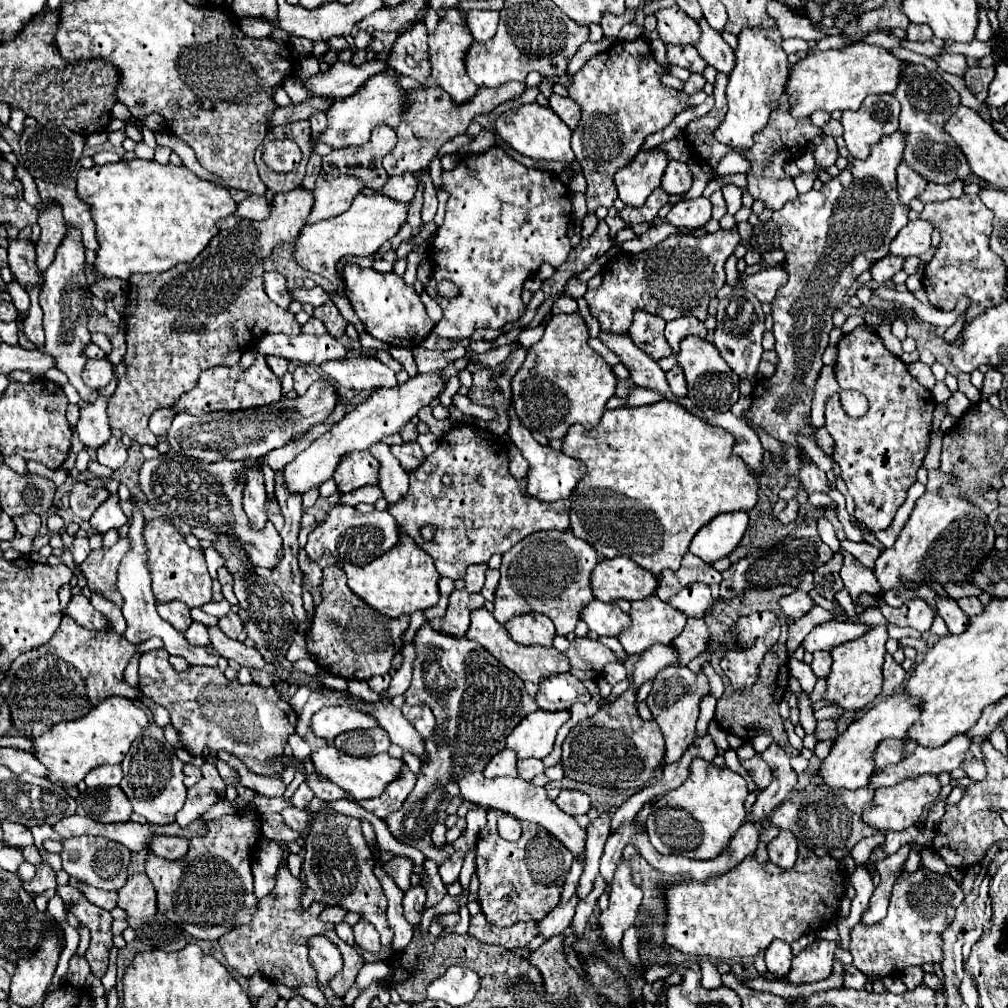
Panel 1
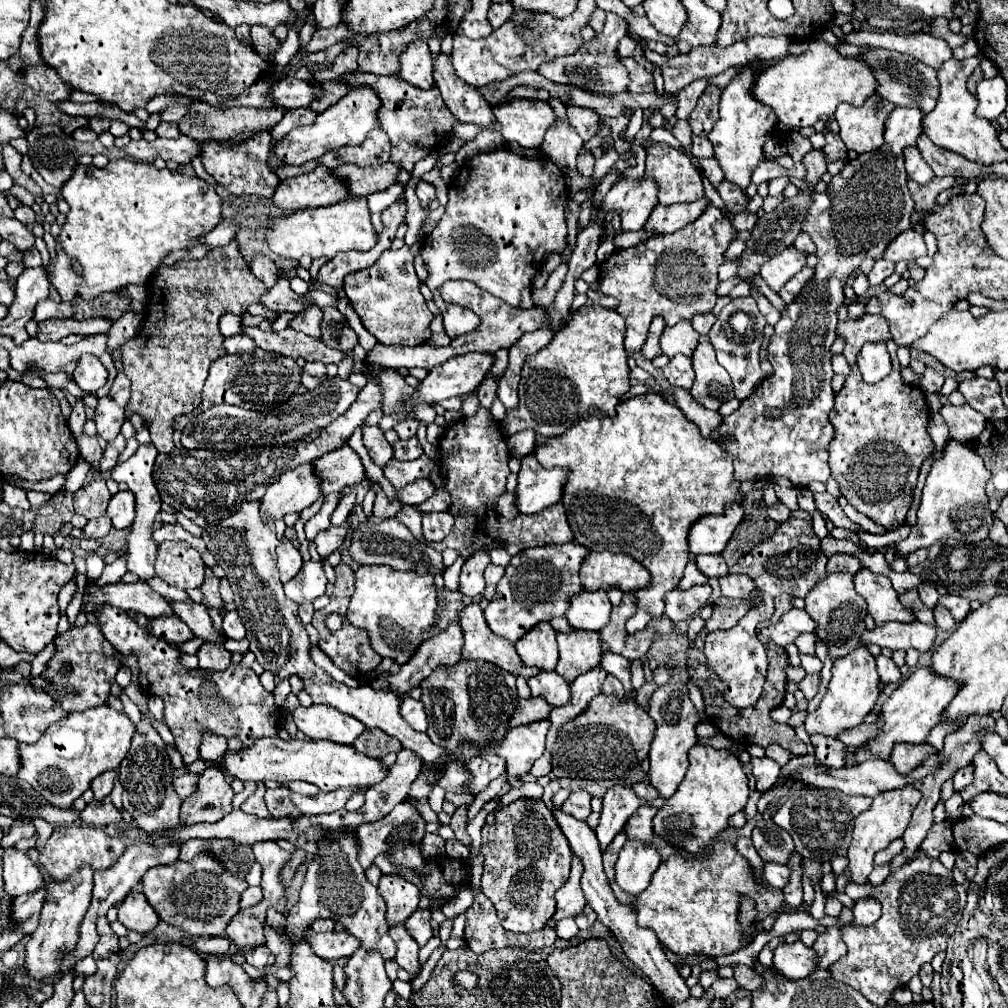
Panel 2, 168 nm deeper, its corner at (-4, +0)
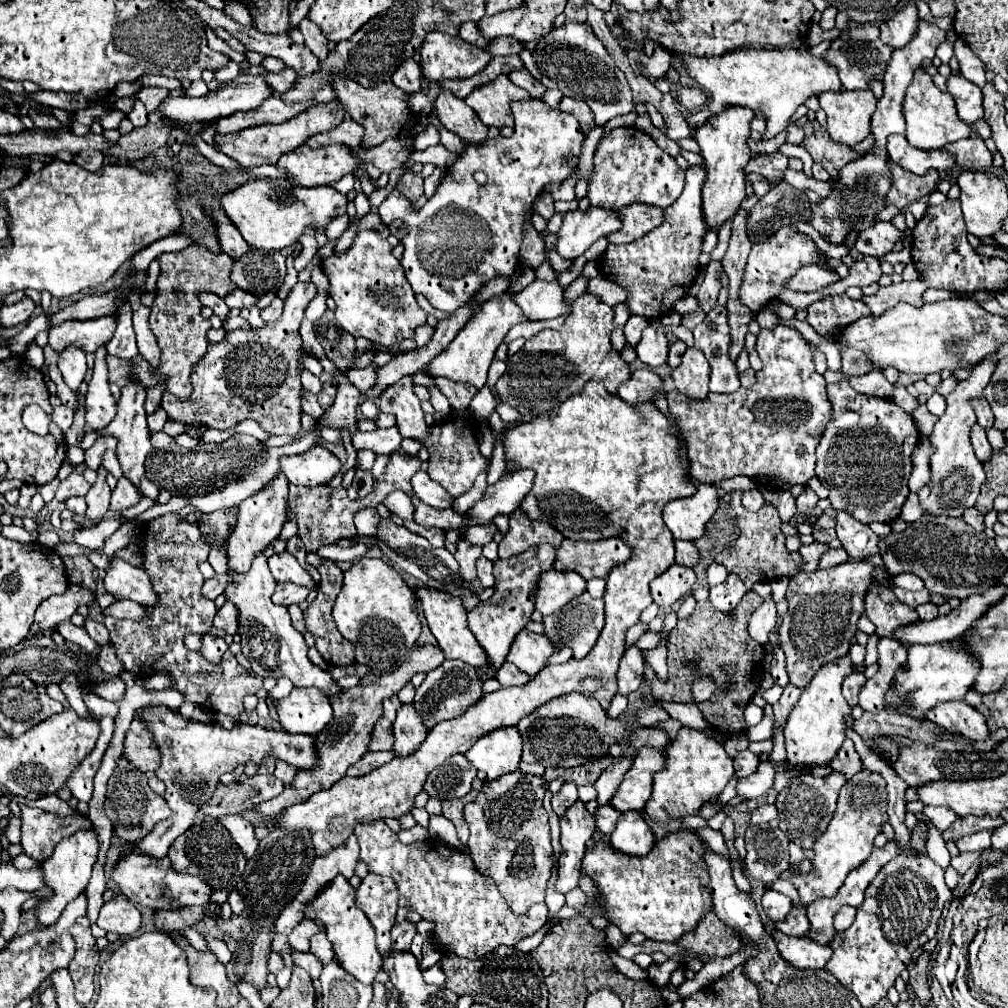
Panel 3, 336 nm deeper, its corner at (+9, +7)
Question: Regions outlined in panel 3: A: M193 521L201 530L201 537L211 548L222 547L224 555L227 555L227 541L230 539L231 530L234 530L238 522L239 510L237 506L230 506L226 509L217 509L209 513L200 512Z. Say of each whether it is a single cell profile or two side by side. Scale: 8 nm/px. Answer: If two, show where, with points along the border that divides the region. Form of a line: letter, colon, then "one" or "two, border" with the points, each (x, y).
A: one

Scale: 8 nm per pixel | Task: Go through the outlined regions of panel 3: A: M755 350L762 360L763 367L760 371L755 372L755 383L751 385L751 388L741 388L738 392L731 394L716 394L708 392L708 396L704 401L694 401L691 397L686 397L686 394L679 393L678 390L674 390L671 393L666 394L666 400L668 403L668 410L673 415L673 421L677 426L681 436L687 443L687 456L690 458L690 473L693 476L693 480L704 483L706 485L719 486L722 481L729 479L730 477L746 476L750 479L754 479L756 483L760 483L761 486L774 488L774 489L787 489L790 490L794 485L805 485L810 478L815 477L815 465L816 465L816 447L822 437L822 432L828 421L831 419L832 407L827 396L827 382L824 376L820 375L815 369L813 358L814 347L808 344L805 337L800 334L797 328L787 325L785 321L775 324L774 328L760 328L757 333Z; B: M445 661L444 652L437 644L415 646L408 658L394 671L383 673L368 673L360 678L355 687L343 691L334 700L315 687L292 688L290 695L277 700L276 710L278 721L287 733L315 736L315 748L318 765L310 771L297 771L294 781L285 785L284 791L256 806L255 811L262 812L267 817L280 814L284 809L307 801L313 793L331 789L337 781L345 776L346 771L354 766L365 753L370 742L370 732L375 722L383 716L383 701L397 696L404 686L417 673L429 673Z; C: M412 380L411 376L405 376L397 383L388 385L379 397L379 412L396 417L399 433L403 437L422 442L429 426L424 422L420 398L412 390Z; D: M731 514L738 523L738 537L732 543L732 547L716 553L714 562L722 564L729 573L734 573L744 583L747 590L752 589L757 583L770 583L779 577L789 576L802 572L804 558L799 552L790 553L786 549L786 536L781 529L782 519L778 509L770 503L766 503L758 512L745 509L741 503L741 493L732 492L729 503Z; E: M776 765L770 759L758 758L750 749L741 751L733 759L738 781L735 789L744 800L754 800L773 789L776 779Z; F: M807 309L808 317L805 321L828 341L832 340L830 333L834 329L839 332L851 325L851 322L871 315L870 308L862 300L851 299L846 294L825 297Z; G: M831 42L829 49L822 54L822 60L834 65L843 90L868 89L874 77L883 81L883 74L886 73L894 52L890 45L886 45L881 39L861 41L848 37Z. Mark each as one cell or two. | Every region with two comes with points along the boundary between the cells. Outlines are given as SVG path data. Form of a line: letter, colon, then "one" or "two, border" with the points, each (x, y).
A: one
B: two, border (331, 700), (332, 718), (320, 732), (314, 735)
C: one
D: one
E: two, border (762, 759), (753, 772), (745, 777), (738, 778)
F: one
G: one

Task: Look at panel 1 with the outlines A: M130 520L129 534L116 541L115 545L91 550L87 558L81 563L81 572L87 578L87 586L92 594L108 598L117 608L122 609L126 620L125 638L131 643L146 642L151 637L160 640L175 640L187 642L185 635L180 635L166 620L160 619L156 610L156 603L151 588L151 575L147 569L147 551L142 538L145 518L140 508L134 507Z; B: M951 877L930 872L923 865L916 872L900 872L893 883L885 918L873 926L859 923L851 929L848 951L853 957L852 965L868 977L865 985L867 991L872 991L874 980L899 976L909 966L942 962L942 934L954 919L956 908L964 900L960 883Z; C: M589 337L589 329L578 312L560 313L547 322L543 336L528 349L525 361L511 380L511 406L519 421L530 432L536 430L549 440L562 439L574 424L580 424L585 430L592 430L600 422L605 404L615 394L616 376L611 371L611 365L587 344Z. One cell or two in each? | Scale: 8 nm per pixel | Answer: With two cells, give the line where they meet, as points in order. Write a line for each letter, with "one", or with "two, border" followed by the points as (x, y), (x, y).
A: two, border (128, 534), (132, 546), (118, 565), (116, 580), (116, 587), (123, 598), (122, 608)
B: one
C: one

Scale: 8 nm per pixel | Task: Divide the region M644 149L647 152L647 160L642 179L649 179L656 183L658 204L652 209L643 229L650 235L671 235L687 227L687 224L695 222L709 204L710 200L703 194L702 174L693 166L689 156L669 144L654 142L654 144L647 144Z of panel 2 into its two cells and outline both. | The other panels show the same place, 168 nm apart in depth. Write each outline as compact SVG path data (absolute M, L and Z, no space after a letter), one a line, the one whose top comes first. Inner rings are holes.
M654 142L645 146L647 160L645 161L645 173L642 179L649 179L656 183L658 193L656 197L658 204L670 205L676 203L690 204L704 197L703 183L701 183L701 173L698 168L693 166L689 156L664 142Z
M701 197L690 204L676 203L670 205L655 205L647 222L643 225L644 231L650 235L671 235L687 224L692 224L703 212L707 204L707 197Z

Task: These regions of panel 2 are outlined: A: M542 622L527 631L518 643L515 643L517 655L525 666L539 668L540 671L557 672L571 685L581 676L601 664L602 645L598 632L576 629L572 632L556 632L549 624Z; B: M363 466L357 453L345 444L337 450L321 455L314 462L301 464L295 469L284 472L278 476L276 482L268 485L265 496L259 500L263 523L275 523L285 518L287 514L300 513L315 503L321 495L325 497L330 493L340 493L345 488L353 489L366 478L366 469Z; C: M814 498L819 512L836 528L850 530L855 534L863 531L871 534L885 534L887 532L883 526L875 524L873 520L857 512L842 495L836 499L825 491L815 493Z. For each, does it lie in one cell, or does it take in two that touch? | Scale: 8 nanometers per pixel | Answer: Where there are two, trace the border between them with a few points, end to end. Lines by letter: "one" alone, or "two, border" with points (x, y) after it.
A: two, border (556, 632), (558, 660), (554, 670)
B: two, border (313, 462), (313, 475), (319, 482), (321, 494)
C: two, border (838, 499), (837, 503), (842, 511), (863, 530)

